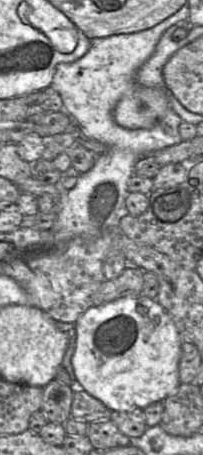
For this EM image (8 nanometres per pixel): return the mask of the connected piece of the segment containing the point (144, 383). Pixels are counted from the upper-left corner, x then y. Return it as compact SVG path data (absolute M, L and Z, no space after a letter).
M142 295L90 307L75 322L76 345L72 356L75 377L83 390L112 411L144 410L154 402L174 395L181 382L178 366L183 343L165 309L156 299Z

